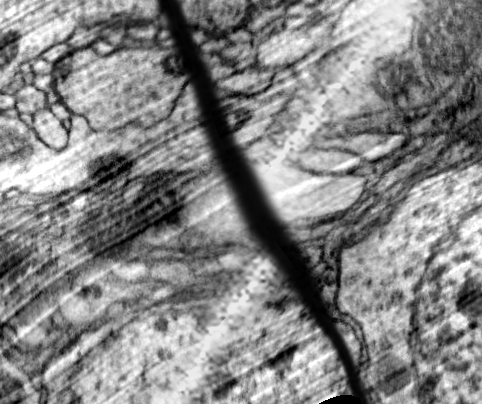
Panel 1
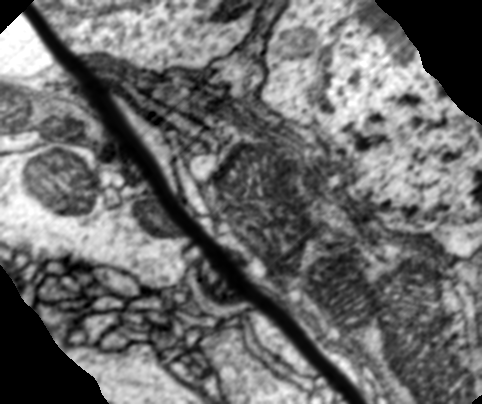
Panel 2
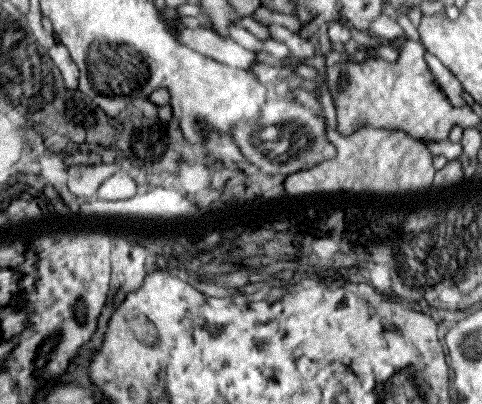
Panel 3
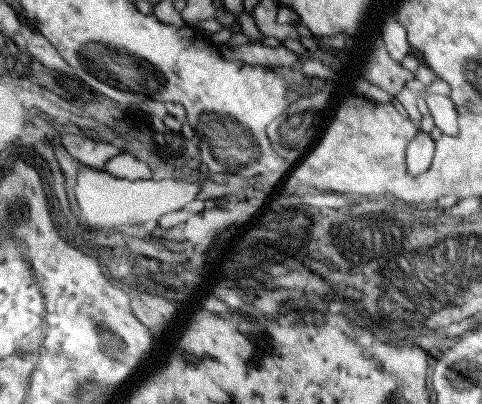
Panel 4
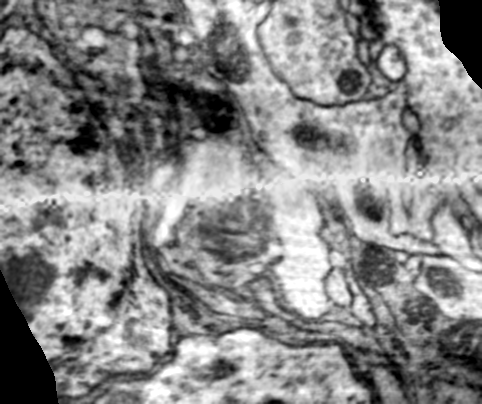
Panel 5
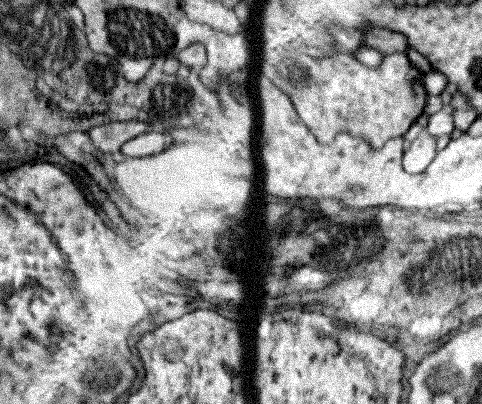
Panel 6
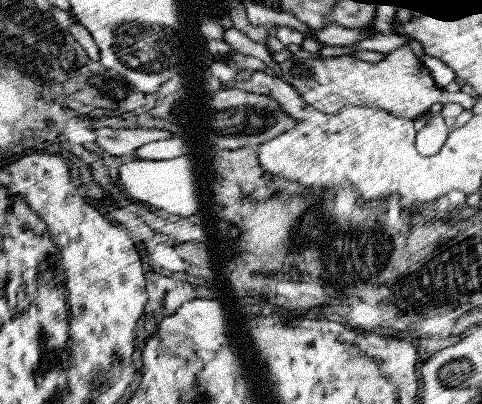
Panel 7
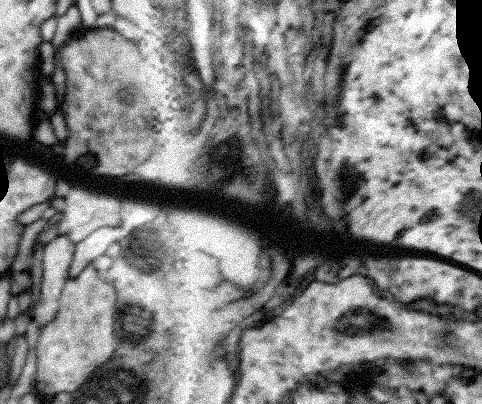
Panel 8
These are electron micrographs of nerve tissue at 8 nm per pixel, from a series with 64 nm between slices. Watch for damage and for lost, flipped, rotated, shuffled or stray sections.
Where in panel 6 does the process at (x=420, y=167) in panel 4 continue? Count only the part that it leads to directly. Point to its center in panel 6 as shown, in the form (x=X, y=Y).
(x=418, y=157)

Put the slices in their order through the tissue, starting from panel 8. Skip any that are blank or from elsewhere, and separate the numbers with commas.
8, 5, 1, 6, 7, 3, 2, 4

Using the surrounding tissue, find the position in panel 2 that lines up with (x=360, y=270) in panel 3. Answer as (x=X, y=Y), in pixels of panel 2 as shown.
(x=372, y=244)

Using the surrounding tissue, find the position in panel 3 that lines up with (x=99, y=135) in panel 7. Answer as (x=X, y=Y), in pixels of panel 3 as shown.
(x=74, y=174)

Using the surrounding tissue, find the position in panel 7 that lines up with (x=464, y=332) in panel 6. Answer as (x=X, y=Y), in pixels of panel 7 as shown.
(x=479, y=330)

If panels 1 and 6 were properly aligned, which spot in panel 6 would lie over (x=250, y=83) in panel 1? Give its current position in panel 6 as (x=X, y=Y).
(x=226, y=48)

